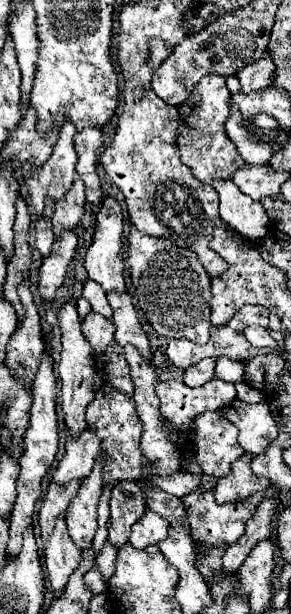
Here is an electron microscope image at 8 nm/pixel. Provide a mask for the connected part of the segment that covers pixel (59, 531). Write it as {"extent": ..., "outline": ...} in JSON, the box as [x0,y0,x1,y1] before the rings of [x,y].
{"extent":[45,514,81,598],"outline":[[[65,514],[57,518],[55,530],[49,536],[49,542],[45,546],[45,566],[49,574],[49,582],[53,586],[55,598],[61,596],[63,586],[67,584],[69,576],[77,570],[77,564],[81,562],[81,548],[73,544],[67,524],[65,524]]]}

